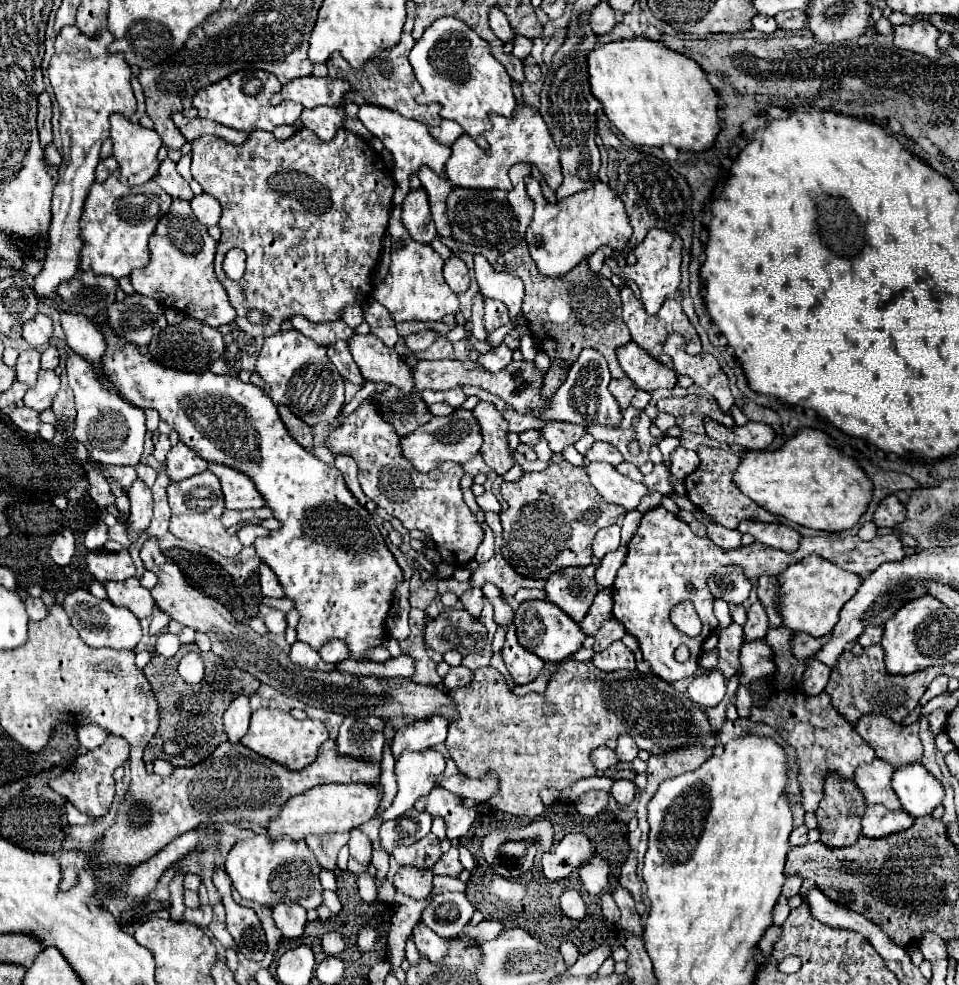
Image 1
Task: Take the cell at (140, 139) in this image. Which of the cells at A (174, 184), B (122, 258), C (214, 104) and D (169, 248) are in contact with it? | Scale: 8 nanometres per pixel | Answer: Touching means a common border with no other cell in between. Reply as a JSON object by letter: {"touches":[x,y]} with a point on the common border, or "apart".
{"A":{"touches":[156,170]},"B":{"touches":[130,185]},"C":"apart","D":"apart"}

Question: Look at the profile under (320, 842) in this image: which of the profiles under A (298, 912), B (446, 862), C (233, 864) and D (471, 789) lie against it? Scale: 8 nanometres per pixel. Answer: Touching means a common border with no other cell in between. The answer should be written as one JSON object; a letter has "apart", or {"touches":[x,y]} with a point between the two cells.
{"A":"apart","B":"apart","C":{"touches":[312,853]},"D":"apart"}

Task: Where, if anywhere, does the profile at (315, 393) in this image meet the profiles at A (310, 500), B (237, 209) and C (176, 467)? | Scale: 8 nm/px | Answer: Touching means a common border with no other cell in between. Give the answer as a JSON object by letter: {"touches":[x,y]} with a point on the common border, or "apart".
{"A":{"touches":[271,399]},"B":{"touches":[272,334]},"C":"apart"}

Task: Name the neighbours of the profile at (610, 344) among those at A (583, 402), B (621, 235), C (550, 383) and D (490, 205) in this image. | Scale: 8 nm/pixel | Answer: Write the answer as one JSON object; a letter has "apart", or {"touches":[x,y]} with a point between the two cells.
{"A":{"touches":[597,352]},"B":{"touches":[541,271]},"C":{"touches":[561,362]},"D":{"touches":[511,247]}}

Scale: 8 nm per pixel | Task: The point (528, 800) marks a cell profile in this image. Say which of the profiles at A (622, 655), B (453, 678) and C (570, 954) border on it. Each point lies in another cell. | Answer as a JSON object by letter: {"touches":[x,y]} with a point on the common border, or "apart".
{"A":{"touches":[612,670]},"B":{"touches":[464,686]},"C":"apart"}

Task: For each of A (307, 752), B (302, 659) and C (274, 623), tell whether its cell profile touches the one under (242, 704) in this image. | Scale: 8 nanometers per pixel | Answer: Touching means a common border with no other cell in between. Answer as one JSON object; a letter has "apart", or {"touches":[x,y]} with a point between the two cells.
{"A":{"touches":[248,727]},"B":"apart","C":"apart"}

